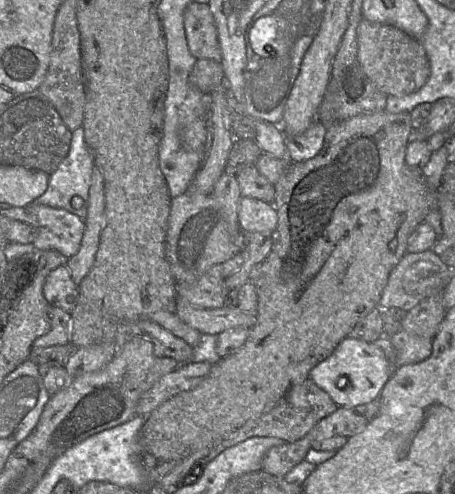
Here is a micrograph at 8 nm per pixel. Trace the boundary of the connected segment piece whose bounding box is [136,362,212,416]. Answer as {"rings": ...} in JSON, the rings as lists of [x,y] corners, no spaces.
{"rings":[[[208,362],[182,364],[174,371],[162,376],[139,399],[136,415],[148,416],[162,403],[197,387],[210,373],[212,365]]]}

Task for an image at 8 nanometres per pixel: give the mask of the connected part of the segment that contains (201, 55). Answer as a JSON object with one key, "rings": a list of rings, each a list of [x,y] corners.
{"rings":[[[191,2],[184,12],[188,48],[197,59],[221,60],[217,26],[208,3]]]}

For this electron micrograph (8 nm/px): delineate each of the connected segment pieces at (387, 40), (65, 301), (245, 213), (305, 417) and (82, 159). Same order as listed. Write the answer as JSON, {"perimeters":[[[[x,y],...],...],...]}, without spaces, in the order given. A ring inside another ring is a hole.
{"perimeters":[[[[361,19],[357,27],[357,61],[367,77],[387,96],[402,97],[420,90],[430,76],[430,63],[421,43],[392,25]]],[[[66,265],[52,270],[43,285],[43,296],[51,306],[71,314],[76,306],[79,286],[71,278]]],[[[241,197],[238,208],[238,221],[246,237],[255,233],[273,235],[278,219],[274,204],[268,204],[249,197]]],[[[307,379],[303,383],[292,387],[283,399],[268,413],[246,422],[241,428],[231,434],[213,449],[200,449],[178,463],[178,467],[192,465],[204,458],[212,450],[219,455],[224,450],[237,445],[251,437],[273,437],[294,442],[304,437],[319,421],[334,413],[339,407],[331,397],[318,387],[313,381]]],[[[81,126],[72,131],[72,139],[67,156],[60,162],[56,170],[50,175],[46,191],[35,199],[33,204],[64,209],[72,214],[75,214],[84,221],[87,216],[89,186],[94,167],[94,160],[86,145],[84,129],[83,126]],[[74,196],[78,196],[83,200],[82,207],[77,209],[73,208],[71,201]]]]}

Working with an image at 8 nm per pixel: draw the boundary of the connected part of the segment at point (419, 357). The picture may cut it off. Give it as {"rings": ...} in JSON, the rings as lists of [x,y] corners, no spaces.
{"rings":[[[404,330],[390,338],[396,351],[396,369],[427,359],[432,352],[431,338],[421,337]]]}

